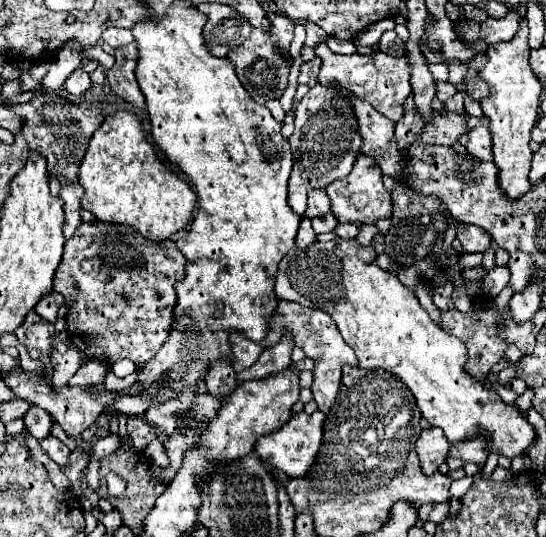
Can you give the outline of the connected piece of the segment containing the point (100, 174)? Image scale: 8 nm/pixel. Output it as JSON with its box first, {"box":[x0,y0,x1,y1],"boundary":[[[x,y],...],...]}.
{"box":[78,111,196,239],"boundary":[[[116,111],[114,115],[108,115],[100,129],[92,135],[88,143],[88,151],[84,155],[84,161],[80,165],[78,181],[84,189],[82,207],[92,211],[98,221],[114,221],[136,227],[140,233],[144,233],[148,239],[166,239],[172,233],[186,229],[194,207],[196,207],[196,193],[192,191],[190,183],[180,179],[156,153],[154,147],[146,141],[142,121],[132,111]]]}

